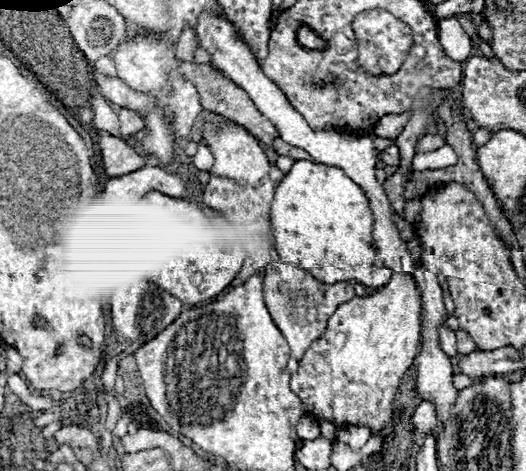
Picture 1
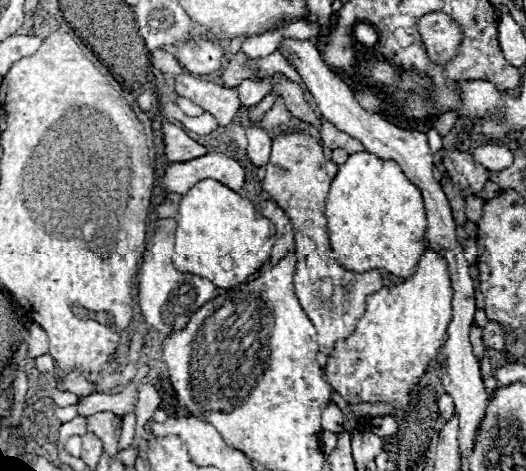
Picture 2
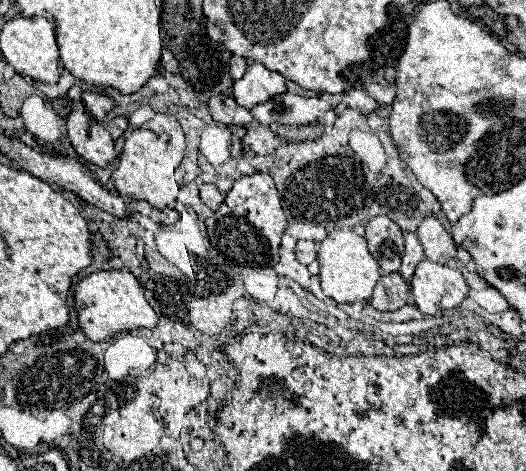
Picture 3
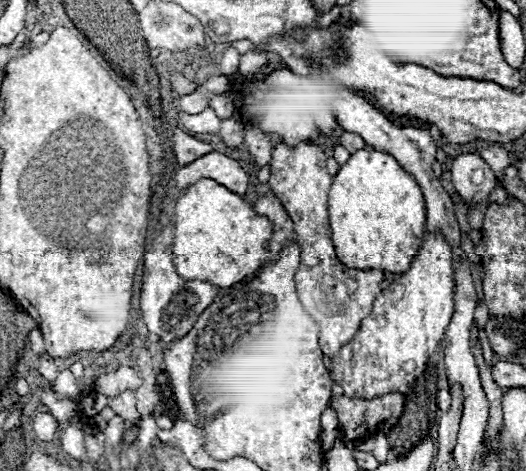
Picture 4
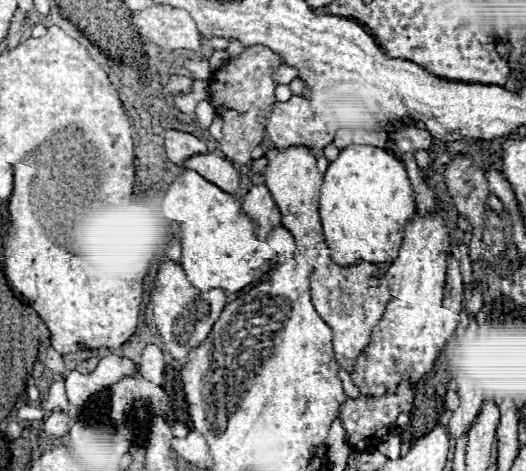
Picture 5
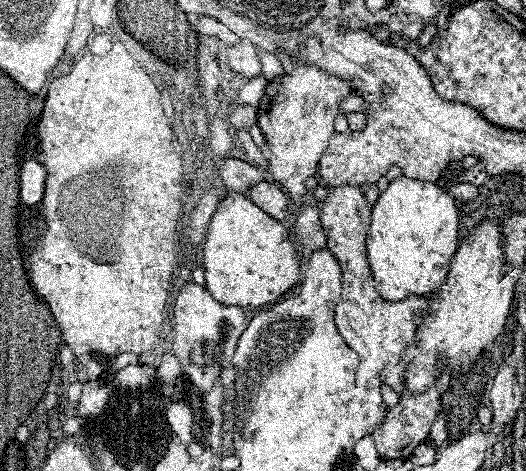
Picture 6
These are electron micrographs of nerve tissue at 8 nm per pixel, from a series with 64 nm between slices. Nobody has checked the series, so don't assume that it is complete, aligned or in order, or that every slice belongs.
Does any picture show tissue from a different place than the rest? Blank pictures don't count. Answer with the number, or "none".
3

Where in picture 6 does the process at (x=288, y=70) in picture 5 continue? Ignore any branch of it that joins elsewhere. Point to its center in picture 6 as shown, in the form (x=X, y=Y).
(x=354, y=104)

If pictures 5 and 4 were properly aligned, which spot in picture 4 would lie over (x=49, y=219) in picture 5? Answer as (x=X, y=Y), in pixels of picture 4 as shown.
(x=38, y=215)

